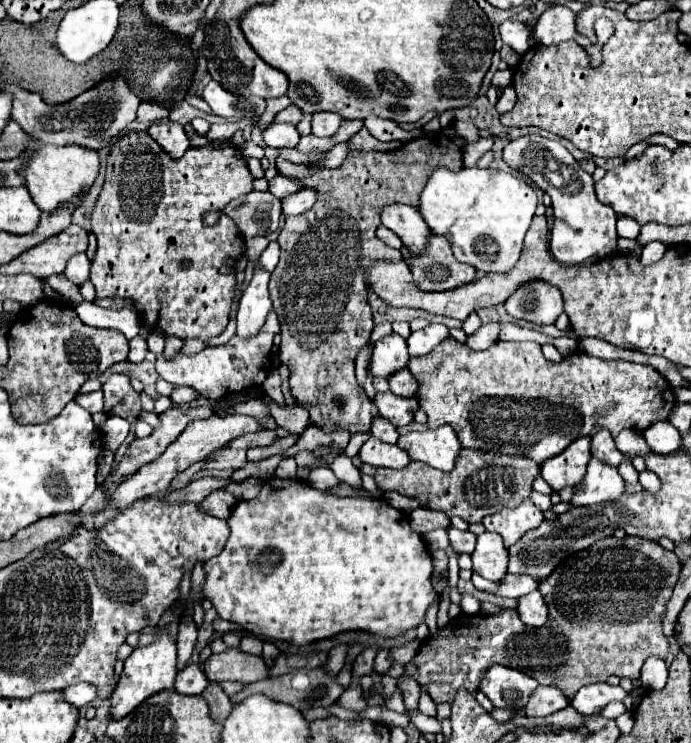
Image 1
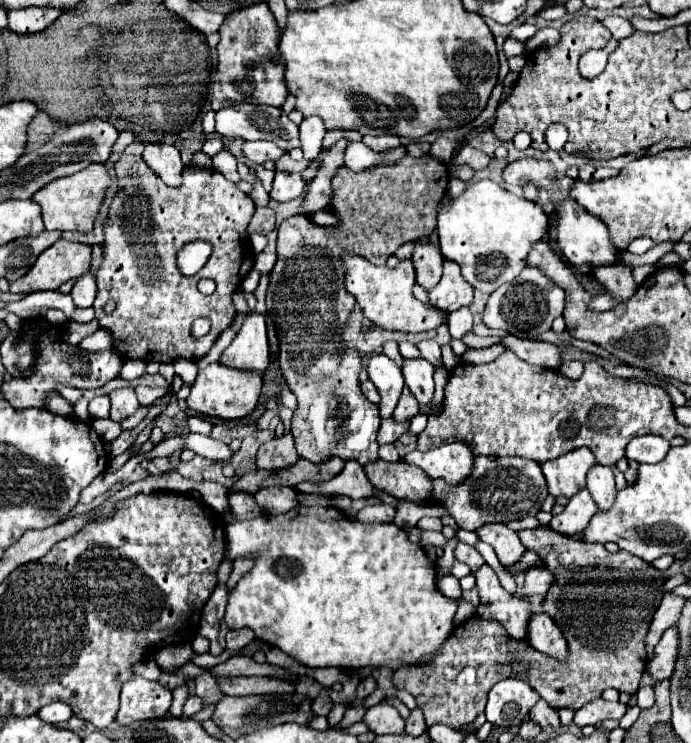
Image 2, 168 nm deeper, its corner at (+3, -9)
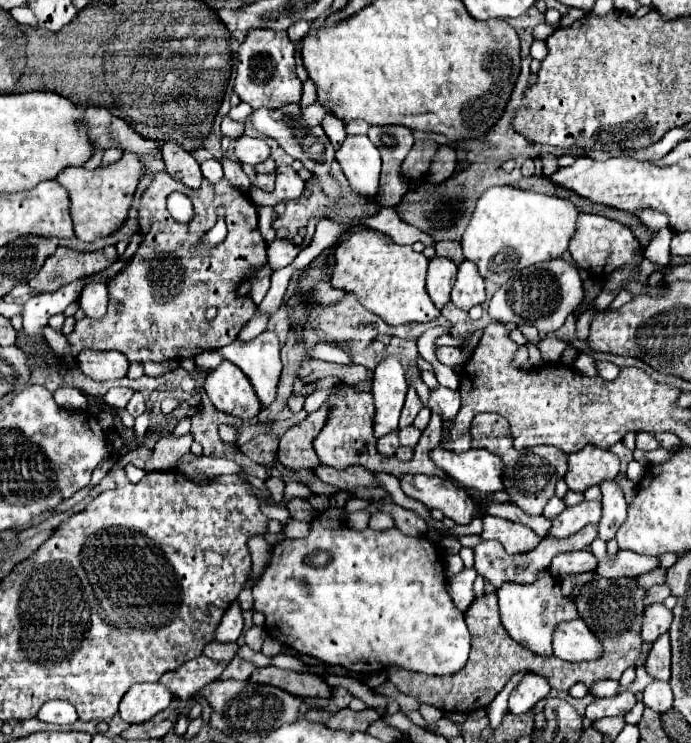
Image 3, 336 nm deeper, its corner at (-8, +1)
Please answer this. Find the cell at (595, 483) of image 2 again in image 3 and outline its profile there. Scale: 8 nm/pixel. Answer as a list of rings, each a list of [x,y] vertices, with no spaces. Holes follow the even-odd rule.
[[[603,480],[599,484],[601,488],[601,502],[603,502],[603,518],[599,522],[599,538],[611,540],[615,538],[615,532],[619,524],[623,524],[623,518],[627,518],[627,502],[623,488],[617,480]]]

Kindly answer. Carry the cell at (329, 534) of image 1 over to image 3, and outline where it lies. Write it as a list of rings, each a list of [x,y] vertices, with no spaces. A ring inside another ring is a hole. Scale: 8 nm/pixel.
[[[315,518],[309,524],[309,534],[305,538],[295,538],[289,540],[285,538],[281,544],[277,544],[273,548],[271,560],[267,564],[267,568],[263,570],[261,578],[253,584],[253,608],[251,612],[261,612],[265,616],[265,630],[277,638],[281,644],[285,646],[293,646],[297,652],[313,656],[325,664],[339,664],[347,670],[353,672],[363,672],[363,674],[371,674],[377,670],[383,670],[387,666],[403,666],[407,670],[415,670],[415,672],[423,672],[423,674],[435,674],[435,676],[445,676],[445,674],[455,674],[459,672],[459,668],[463,668],[463,664],[467,662],[469,656],[469,632],[463,620],[463,614],[455,608],[455,604],[451,602],[451,596],[447,592],[447,578],[445,578],[445,568],[443,568],[443,558],[437,550],[437,544],[433,544],[429,538],[421,536],[405,536],[401,530],[397,530],[395,526],[389,530],[371,530],[367,528],[365,532],[355,532],[351,530],[345,522],[341,522],[339,518]]]

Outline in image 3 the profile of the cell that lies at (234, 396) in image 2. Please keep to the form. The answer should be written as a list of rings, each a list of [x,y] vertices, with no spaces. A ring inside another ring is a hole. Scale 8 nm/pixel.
[[[223,360],[205,380],[205,392],[213,406],[235,418],[249,420],[261,412],[251,380],[229,360]]]

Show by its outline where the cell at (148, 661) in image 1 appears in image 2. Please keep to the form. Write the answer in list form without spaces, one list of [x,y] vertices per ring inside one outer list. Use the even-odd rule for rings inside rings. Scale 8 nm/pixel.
[[[134,676],[130,682],[122,686],[120,708],[116,714],[116,722],[120,726],[128,726],[136,720],[152,720],[166,716],[172,704],[172,692],[158,682],[144,680],[142,676]]]

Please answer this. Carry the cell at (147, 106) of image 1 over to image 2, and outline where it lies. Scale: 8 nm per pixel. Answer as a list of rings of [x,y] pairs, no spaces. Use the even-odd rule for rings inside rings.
[[[121,132],[119,137],[113,147],[112,152],[114,153],[122,153],[125,148],[135,141],[135,136],[132,132]]]

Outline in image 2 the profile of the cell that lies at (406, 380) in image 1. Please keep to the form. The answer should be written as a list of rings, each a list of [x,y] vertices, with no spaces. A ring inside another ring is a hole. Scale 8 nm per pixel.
[[[402,390],[402,396],[400,396],[398,406],[394,410],[394,420],[396,422],[406,422],[406,420],[414,418],[418,414],[418,410],[420,410],[420,406],[418,406],[416,398],[412,396],[412,392],[410,390]]]

